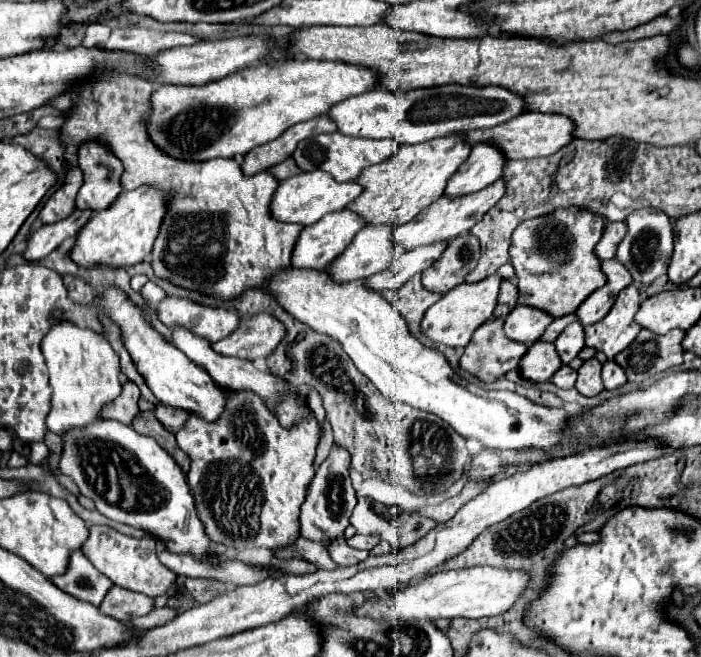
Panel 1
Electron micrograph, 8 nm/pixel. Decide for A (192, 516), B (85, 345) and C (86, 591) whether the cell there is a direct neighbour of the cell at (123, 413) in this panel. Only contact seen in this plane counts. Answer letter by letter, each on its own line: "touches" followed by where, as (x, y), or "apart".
A: touches (115, 419)
B: touches (112, 399)
C: apart

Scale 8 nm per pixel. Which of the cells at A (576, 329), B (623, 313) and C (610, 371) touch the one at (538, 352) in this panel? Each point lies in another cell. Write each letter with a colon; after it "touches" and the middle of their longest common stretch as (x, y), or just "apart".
A: touches (558, 353)
B: apart
C: apart

